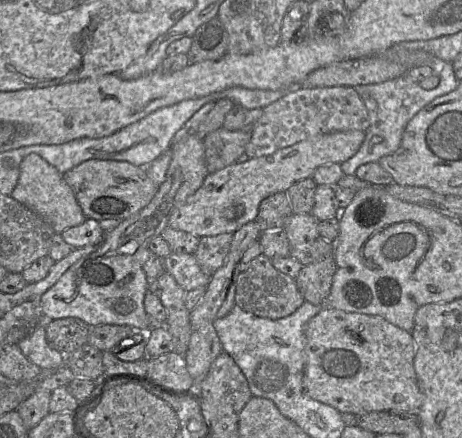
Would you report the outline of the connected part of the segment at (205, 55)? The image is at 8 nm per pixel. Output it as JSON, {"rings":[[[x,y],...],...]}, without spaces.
{"rings":[[[218,16],[199,26],[191,38],[189,63],[218,60],[227,54],[228,34]]]}

